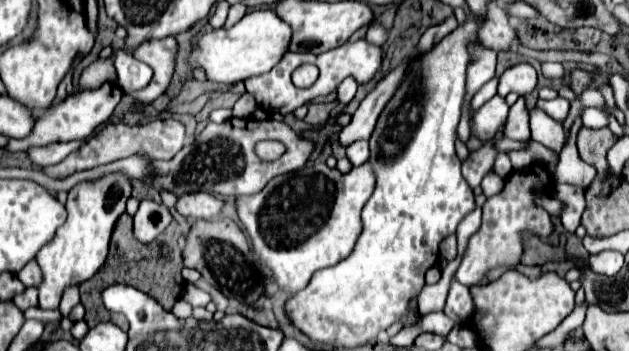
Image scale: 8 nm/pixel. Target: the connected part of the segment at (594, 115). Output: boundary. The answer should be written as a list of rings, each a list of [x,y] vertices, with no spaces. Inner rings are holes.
[[[584,108],[584,112],[582,112],[580,118],[582,118],[582,124],[588,126],[588,128],[602,128],[602,126],[608,124],[604,112],[600,112],[596,108]]]

